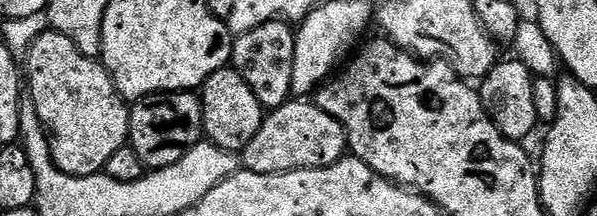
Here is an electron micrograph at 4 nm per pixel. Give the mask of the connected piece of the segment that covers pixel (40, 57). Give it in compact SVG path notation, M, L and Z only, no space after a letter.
M48 29L32 41L24 55L28 99L46 129L50 156L72 177L95 176L105 172L116 149L127 146L130 137L130 107L114 88L110 75L98 59L90 59L64 33Z

